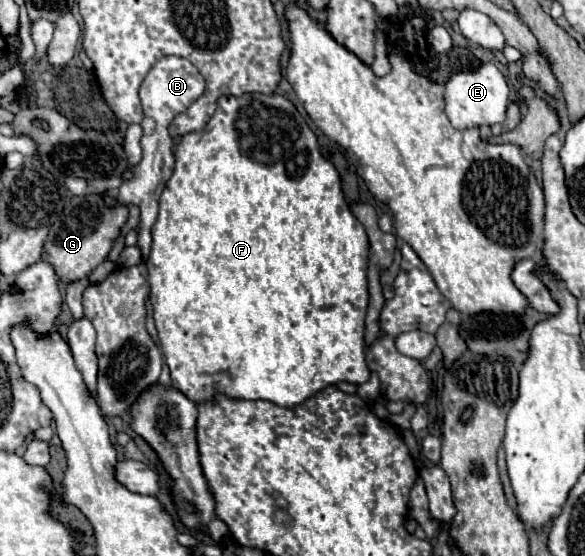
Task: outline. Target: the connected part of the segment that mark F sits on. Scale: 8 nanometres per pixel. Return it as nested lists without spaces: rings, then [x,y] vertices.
[[[243,94],[243,96],[221,96],[217,100],[217,110],[211,116],[209,124],[199,130],[199,132],[189,132],[181,138],[181,142],[175,146],[175,168],[171,178],[167,180],[161,198],[159,198],[159,216],[151,228],[151,236],[153,236],[153,244],[151,244],[151,252],[147,258],[147,280],[151,286],[151,304],[153,304],[153,316],[155,316],[155,326],[159,332],[159,340],[163,346],[163,354],[165,354],[165,362],[171,368],[171,378],[173,378],[173,386],[177,390],[181,390],[185,396],[189,396],[189,400],[193,402],[203,402],[209,400],[213,396],[213,392],[221,392],[229,398],[243,398],[243,400],[269,400],[277,406],[283,408],[293,408],[297,404],[301,404],[303,400],[307,400],[309,396],[313,396],[313,392],[319,392],[321,388],[329,386],[329,384],[337,384],[337,382],[351,382],[351,384],[363,384],[369,380],[367,374],[367,362],[365,362],[365,314],[367,314],[367,304],[369,304],[369,292],[367,292],[367,264],[369,264],[369,238],[367,232],[363,228],[363,224],[349,212],[349,204],[345,202],[343,190],[341,190],[341,178],[339,172],[335,170],[335,166],[323,158],[321,150],[319,150],[319,142],[317,136],[311,132],[311,128],[307,126],[305,118],[297,112],[297,108],[281,94]]]

